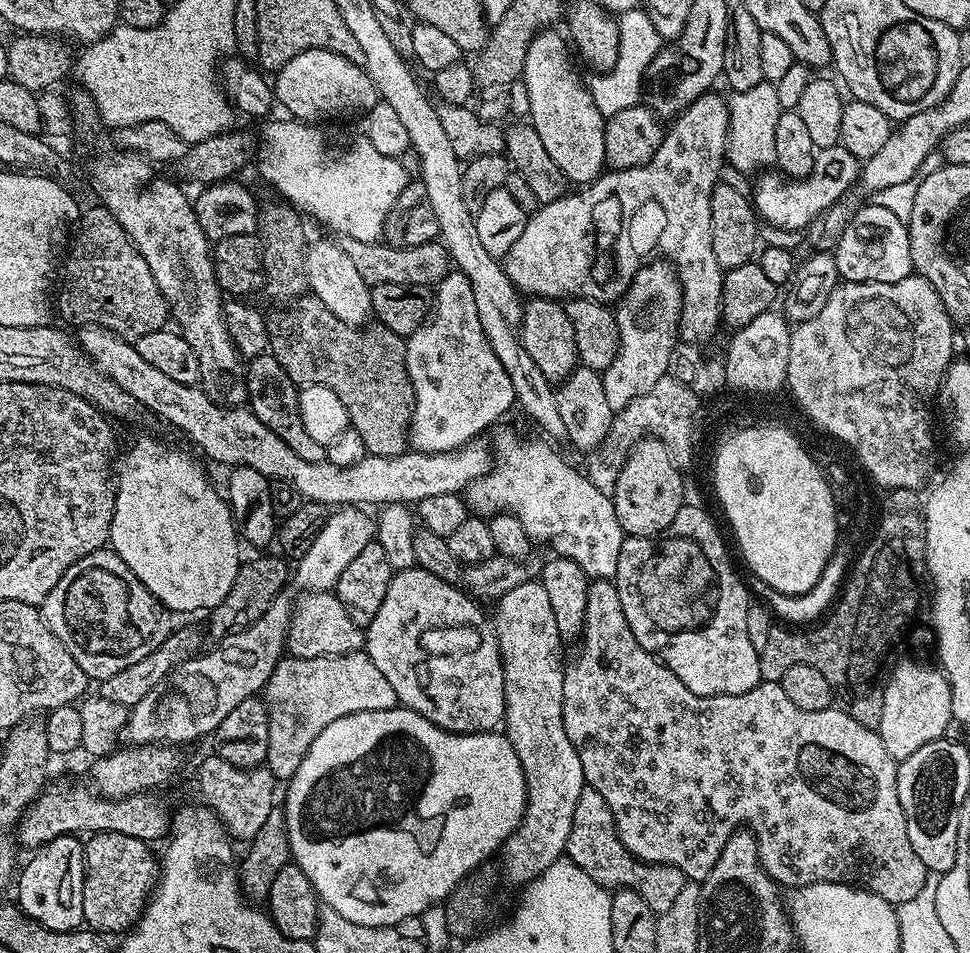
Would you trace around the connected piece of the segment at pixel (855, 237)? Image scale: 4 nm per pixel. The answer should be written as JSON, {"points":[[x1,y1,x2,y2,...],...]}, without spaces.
{"points":[[874,203,857,207,840,237,834,240,834,255,838,262,841,281,850,284,873,284,874,282,902,282,902,278,913,275,910,258,910,238,907,223,898,220,890,210]]}

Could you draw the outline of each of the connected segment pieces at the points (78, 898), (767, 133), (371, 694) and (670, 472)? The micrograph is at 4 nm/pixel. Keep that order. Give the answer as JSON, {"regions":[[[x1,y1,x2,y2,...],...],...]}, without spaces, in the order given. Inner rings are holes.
{"regions":[[[79,835,59,836,35,849,29,855,32,857,28,865,19,869,18,883,14,888,15,899,23,912,46,930,75,932,84,924,84,845,85,841]],[[761,81,749,90,732,92,728,102,728,151,727,163,747,174,769,169,776,163,775,127,783,112,778,102,775,85,771,81]],[[364,650,322,658,285,655,278,662,274,674,270,674,262,699,268,706,270,722,266,767,280,782,292,779,298,766,302,766,302,758,306,758,314,738,318,738,330,722,338,722,338,718,346,718,346,714,390,710,398,704,394,686,390,686,386,674,374,666]],[[645,438,632,445,611,494,625,536,657,536,674,522,678,510,686,503,684,480,679,470,660,440]]]}

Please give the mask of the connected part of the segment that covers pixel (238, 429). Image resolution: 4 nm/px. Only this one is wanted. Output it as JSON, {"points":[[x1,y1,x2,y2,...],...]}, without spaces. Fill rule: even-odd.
{"points":[[89,324,79,329,78,335,79,347,83,348,85,356,100,369,104,375,122,390,133,396,137,403,143,407,150,408,156,415,169,420,174,427,186,432,209,456,212,460,217,460,220,464,235,466,237,464,246,464,258,470,258,474,267,476,269,481,281,480,290,482,294,490,303,496,305,500,313,500,325,506,383,506,386,504,406,504,415,506,420,503,422,498,430,498,437,494,461,493,472,480,479,476,484,476,494,463,493,453,483,444,483,439,477,438,471,444,464,444,461,448,455,448,453,452,414,452,406,450,397,456,370,456,365,454,361,460,354,462,350,466,334,466,327,460,322,462,306,462,306,458,298,458,266,422,262,422,252,413,252,409,247,406,225,406,217,402,213,397,204,391,203,387,196,384,183,384,174,382,170,374,162,374,155,366,150,366,142,354,138,354,135,343,122,339,121,336,115,336,110,330,101,328,99,324]]}

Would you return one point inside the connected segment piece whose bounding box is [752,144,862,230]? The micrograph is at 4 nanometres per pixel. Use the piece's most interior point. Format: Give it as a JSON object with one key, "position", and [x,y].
{"position":[791,203]}

